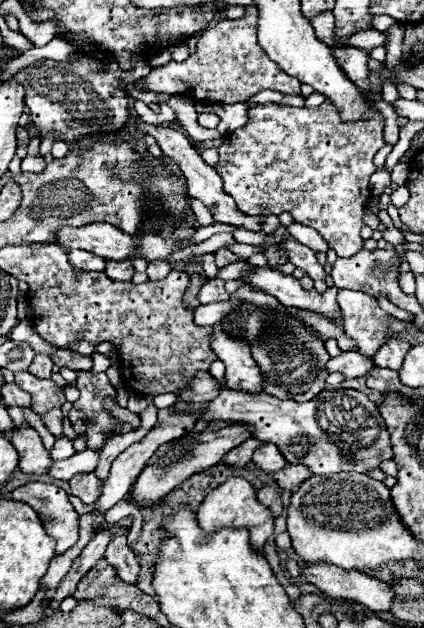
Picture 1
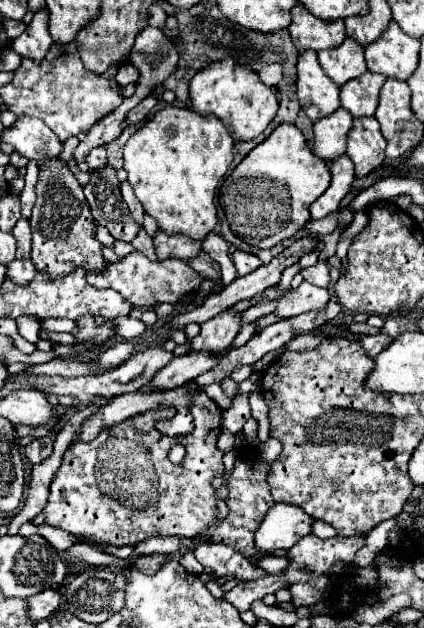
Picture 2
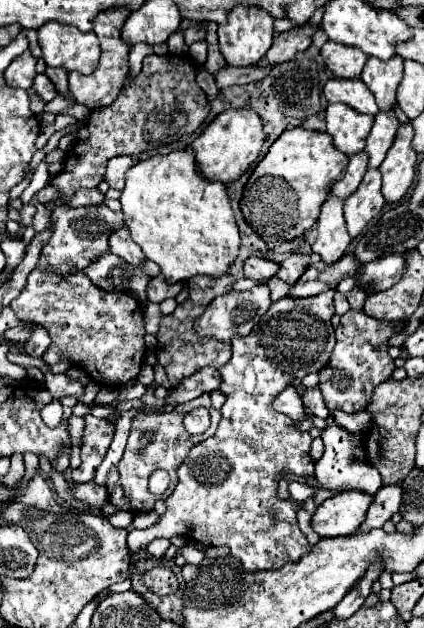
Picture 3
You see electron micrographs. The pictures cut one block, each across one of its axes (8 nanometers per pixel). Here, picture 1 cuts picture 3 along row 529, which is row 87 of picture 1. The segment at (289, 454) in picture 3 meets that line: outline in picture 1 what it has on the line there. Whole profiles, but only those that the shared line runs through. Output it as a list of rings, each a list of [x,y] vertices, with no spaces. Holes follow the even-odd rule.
[[[246,6],[246,14],[240,20],[218,20],[212,22],[200,36],[194,54],[184,62],[168,62],[166,66],[152,68],[144,78],[146,90],[190,96],[196,102],[204,104],[236,104],[246,102],[262,90],[278,90],[290,96],[300,94],[300,80],[284,74],[276,62],[272,62],[266,52],[258,46],[256,26],[258,26],[258,8]]]

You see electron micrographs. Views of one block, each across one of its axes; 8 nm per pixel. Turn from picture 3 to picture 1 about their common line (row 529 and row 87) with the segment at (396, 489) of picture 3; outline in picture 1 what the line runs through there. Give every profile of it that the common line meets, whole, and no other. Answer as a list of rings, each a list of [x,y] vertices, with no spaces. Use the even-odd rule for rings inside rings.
[[[332,48],[332,54],[336,56],[340,68],[344,74],[364,92],[372,92],[370,84],[370,70],[368,70],[368,52],[360,48]]]

